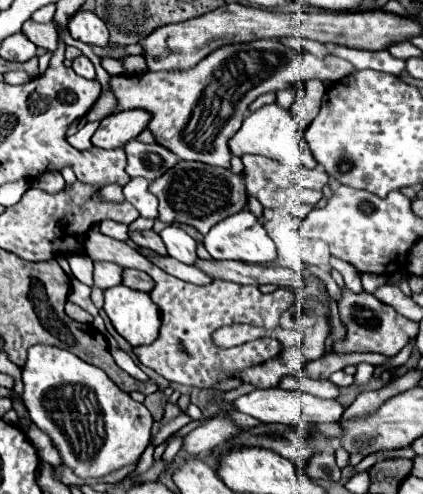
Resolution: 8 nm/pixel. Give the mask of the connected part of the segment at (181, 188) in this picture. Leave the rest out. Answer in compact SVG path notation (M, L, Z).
M178 162L170 172L150 182L150 192L160 200L158 218L166 224L190 224L206 234L214 224L246 206L246 186L240 174L202 162Z

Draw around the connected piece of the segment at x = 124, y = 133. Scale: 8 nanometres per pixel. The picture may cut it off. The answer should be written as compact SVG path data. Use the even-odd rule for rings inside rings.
M126 110L110 114L100 122L100 128L92 136L94 146L98 148L120 148L132 138L136 138L150 124L150 112L146 110Z

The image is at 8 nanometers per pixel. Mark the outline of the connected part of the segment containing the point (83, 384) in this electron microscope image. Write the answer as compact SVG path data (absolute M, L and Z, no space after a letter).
M30 346L28 360L22 368L24 376L24 392L22 400L30 412L32 422L48 434L54 448L60 454L64 466L68 466L78 478L104 478L124 466L136 464L150 442L150 428L152 428L152 414L146 410L144 404L138 404L130 398L130 394L122 392L102 368L96 368L76 354L68 350L60 350L54 346Z

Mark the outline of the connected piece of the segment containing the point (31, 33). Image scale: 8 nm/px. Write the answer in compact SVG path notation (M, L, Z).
M28 19L22 26L22 32L37 47L46 48L46 50L58 48L58 32L52 22L38 24L38 22Z

